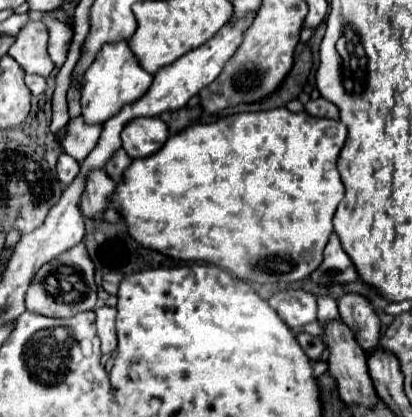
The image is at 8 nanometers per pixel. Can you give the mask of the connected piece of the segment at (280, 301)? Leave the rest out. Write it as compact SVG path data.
M302 289L278 291L268 299L268 303L290 329L316 321L316 297Z

